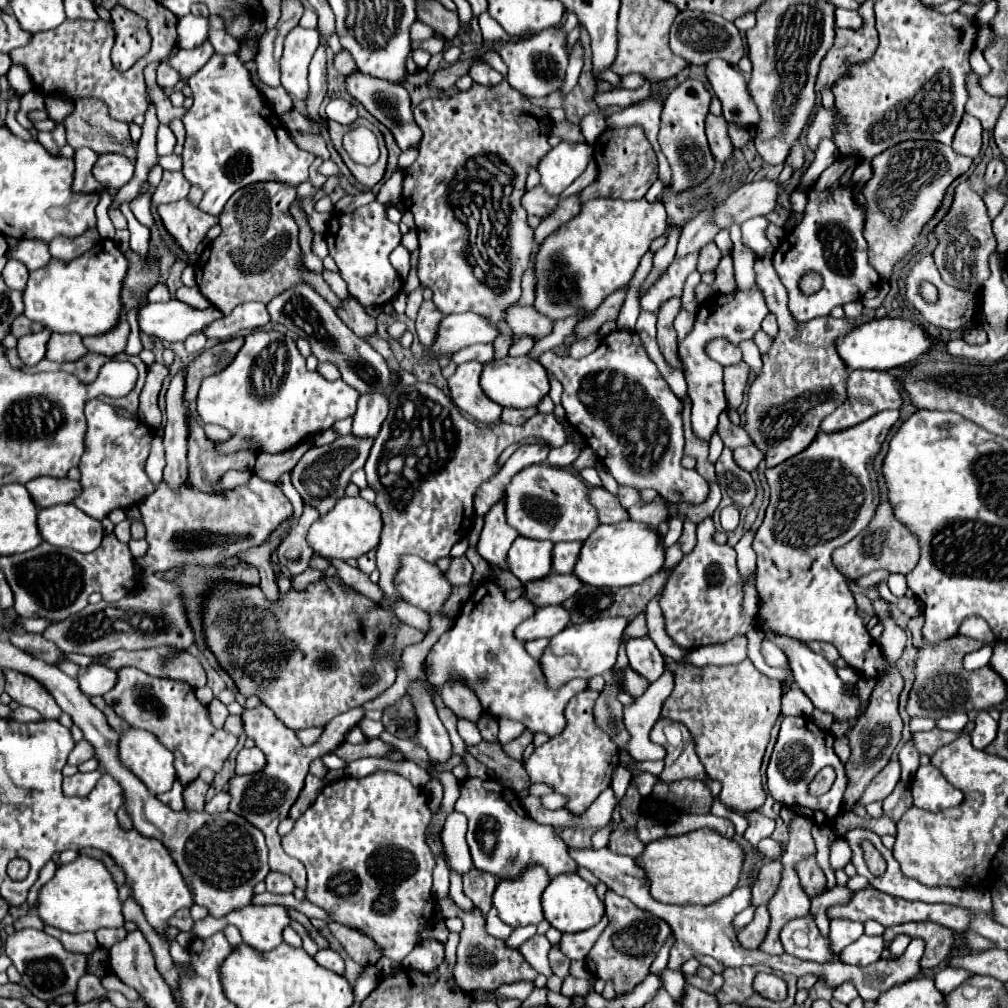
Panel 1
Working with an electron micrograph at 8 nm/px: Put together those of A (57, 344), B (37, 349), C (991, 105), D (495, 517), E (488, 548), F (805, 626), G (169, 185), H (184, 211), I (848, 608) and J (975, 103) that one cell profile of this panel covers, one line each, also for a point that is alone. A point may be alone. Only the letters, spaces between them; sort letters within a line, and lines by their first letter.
A
B
C J
D E
F I
G
H

